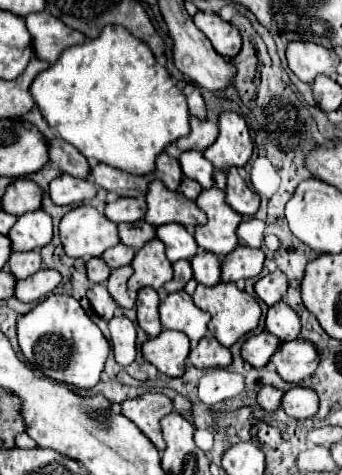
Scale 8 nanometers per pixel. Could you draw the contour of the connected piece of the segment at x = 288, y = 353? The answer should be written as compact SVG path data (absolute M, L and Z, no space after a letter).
M301 337L281 343L273 355L273 365L279 377L291 383L299 383L311 377L317 369L317 363L319 363L319 355L315 345Z

